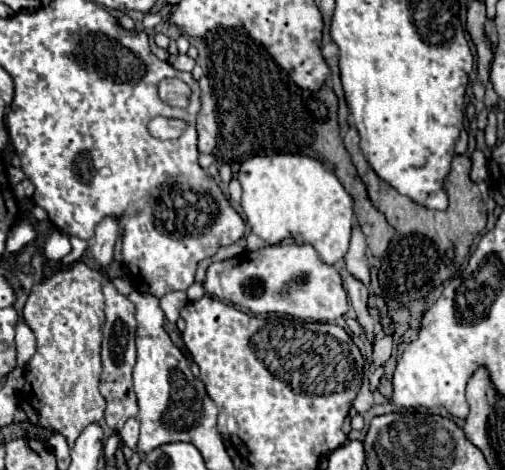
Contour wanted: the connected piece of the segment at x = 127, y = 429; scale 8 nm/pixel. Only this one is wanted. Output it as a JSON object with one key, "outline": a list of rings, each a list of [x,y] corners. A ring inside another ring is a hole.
{"outline":[[[135,418],[127,420],[125,426],[123,426],[123,430],[119,432],[119,436],[121,436],[121,440],[123,440],[125,446],[129,446],[131,450],[135,450],[137,442],[139,442],[139,420],[135,420]]]}

